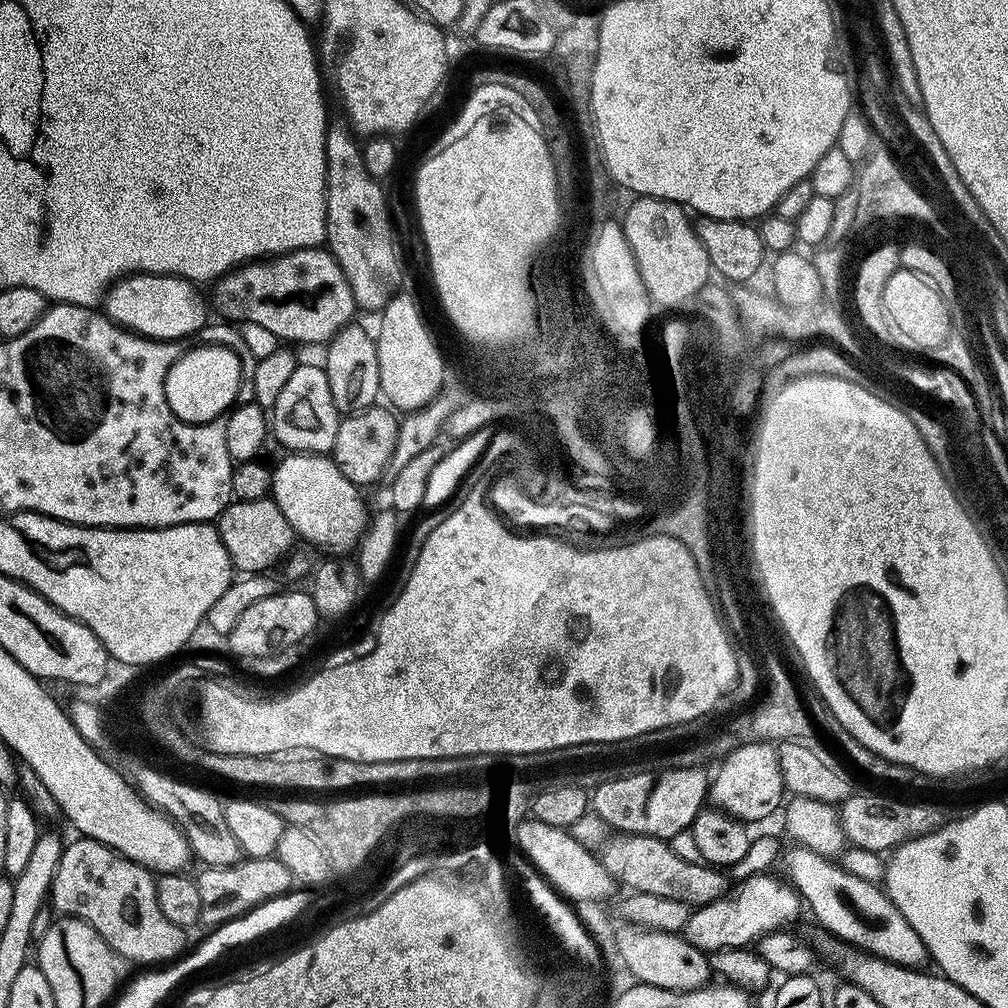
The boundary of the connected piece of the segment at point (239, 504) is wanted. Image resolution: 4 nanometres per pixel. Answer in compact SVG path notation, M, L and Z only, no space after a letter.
M265 498L256 501L236 500L224 509L215 521L220 532L222 546L230 554L232 567L240 574L264 574L281 563L293 551L294 533L286 514L276 505L276 501Z

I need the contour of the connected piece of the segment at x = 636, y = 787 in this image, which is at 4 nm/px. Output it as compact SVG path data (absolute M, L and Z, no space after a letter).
M701 767L664 772L656 779L651 774L638 773L636 776L608 782L592 792L590 802L595 815L611 829L614 827L614 830L624 834L671 840L691 827L709 794L710 776Z

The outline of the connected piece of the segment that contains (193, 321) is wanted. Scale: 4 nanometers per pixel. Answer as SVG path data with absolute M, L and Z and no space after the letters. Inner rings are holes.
M133 274L113 283L103 297L102 311L108 319L120 325L121 328L127 328L129 332L136 333L137 336L147 336L150 340L161 342L180 342L183 336L195 337L206 323L204 300L196 288L199 287L193 281L184 279L183 276L152 276L149 278L144 274ZM140 312L144 312L148 320L140 320Z

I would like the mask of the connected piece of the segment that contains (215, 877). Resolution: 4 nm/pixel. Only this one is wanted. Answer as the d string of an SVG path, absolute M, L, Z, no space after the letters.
M275 855L258 856L255 859L242 858L239 863L230 866L204 866L199 870L200 876L197 875L195 881L198 886L198 899L202 902L200 924L204 926L219 926L227 920L244 916L251 908L257 908L276 896L283 896L294 888L292 872Z

